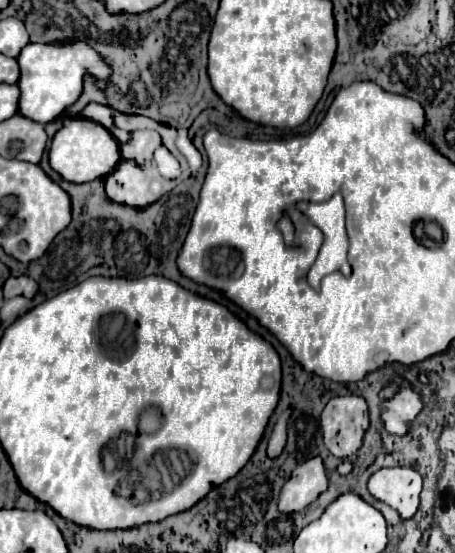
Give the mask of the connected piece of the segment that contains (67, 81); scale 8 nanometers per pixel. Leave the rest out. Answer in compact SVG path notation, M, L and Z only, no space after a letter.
M28 43L18 55L18 65L20 65L18 111L28 119L38 121L40 125L58 119L64 113L64 109L80 97L84 71L96 75L98 87L102 89L106 87L106 81L110 77L110 67L86 43L68 43L68 45Z

